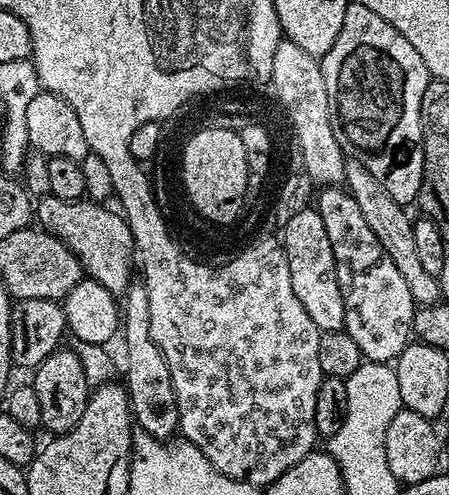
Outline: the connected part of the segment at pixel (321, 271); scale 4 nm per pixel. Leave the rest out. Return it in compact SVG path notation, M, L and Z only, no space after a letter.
M315 208L304 209L290 222L282 227L282 245L286 252L286 260L290 264L290 284L294 284L294 293L302 308L306 308L306 316L314 320L321 332L330 330L343 330L346 320L346 306L342 304L342 288L338 288L338 276L334 264L334 248L330 248L330 236L326 236L326 224L322 224L322 216Z

